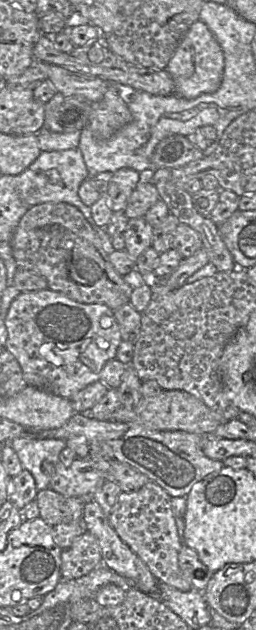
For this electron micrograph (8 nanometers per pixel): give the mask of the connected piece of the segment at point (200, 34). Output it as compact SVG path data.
M195 21L178 44L165 70L174 82L174 93L185 99L194 99L201 94L213 93L221 85L224 73L223 51L207 25Z

